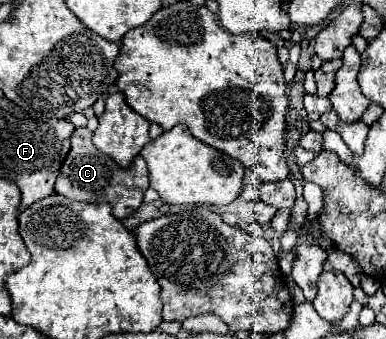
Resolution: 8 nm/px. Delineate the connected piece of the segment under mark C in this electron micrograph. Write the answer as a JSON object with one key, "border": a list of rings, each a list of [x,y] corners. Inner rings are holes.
{"border":[[[76,128],[70,142],[70,152],[62,162],[58,180],[56,180],[56,194],[66,196],[68,200],[82,200],[90,204],[108,202],[114,206],[114,214],[118,220],[132,216],[132,212],[142,204],[144,192],[148,188],[148,168],[142,156],[136,156],[128,168],[120,168],[112,158],[98,152],[90,140],[90,130]]]}

